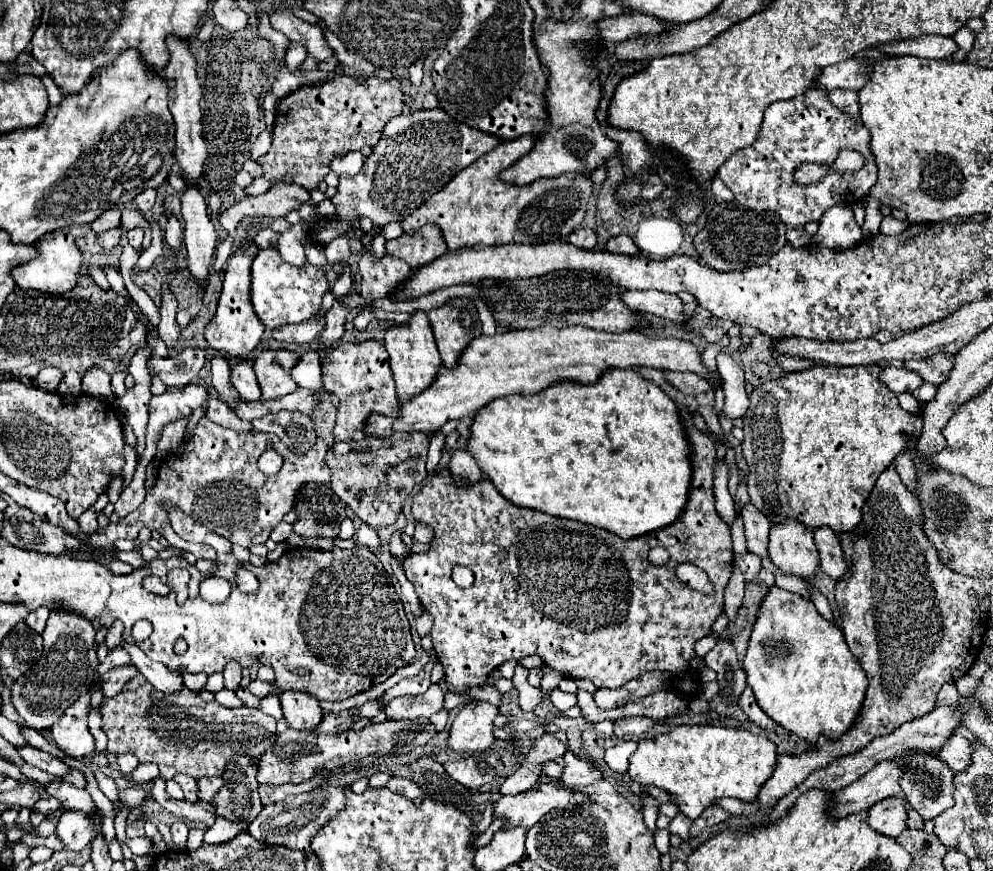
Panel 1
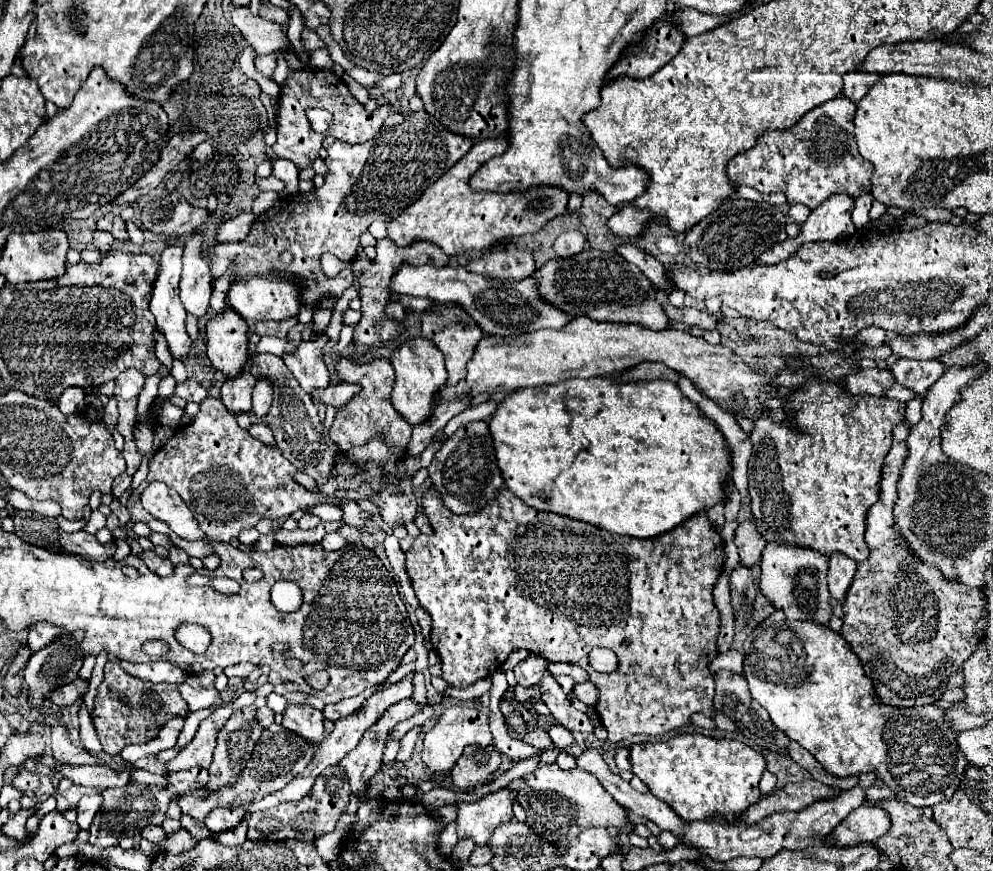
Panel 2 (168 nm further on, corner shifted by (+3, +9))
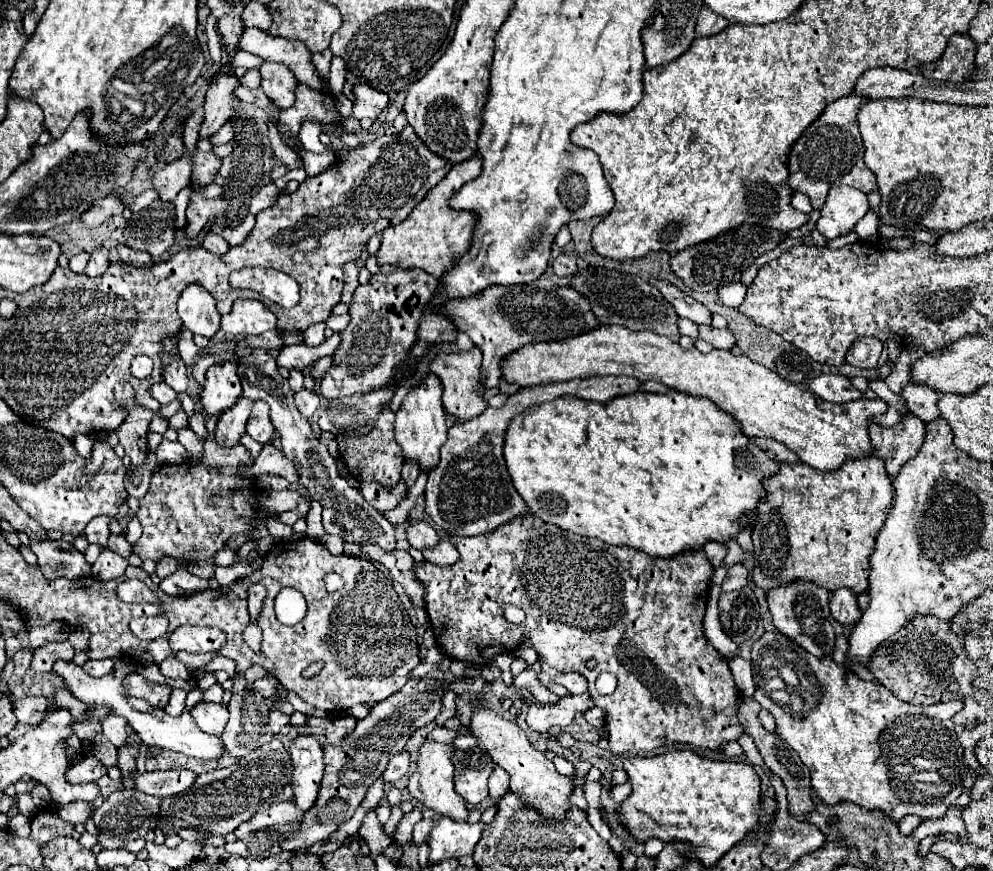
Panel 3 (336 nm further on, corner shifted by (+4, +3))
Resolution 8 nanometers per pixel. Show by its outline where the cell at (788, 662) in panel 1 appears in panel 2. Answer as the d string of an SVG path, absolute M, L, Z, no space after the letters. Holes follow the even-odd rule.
M776 610L744 642L744 676L750 684L750 694L768 710L776 728L806 748L836 778L874 772L878 780L890 786L894 796L916 808L950 800L964 778L968 762L958 748L950 720L946 720L946 710L936 704L916 708L882 704L858 656L840 634L828 626L814 626L814 622L790 622L790 626L782 622L786 622L786 616Z

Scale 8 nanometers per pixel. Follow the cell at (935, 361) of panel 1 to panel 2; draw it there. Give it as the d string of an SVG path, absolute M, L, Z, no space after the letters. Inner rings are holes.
M900 358L892 370L898 384L910 388L920 398L926 396L930 386L944 374L942 362L938 360L906 360Z

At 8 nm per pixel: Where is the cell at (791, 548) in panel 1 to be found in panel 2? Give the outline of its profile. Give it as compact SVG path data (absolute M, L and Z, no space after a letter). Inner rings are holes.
M766 544L760 566L762 566L760 590L776 610L784 610L788 620L816 622L820 626L828 626L828 620L832 616L830 594L826 584L828 558L822 558L822 554L814 554L814 550L798 550L782 544Z

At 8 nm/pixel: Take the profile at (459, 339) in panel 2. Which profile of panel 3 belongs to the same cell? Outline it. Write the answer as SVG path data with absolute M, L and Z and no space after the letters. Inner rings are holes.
M475 346L471 350L461 350L461 352L449 352L445 356L435 356L435 360L431 362L431 372L435 376L439 376L439 380L443 384L445 410L455 414L459 420L469 420L473 416L479 416L487 408L487 404L481 398L479 366L481 366L481 350L477 350Z

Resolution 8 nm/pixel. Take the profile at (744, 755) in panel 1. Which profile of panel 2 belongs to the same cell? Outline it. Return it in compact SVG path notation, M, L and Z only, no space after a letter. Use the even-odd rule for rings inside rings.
M680 734L670 738L666 744L634 744L630 748L630 762L632 772L650 788L650 792L664 800L684 822L694 820L706 820L720 814L720 818L728 822L736 822L748 806L760 802L760 790L758 782L762 778L762 772L766 770L766 760L760 752L752 750L750 746L738 742L738 740L714 740L702 734Z

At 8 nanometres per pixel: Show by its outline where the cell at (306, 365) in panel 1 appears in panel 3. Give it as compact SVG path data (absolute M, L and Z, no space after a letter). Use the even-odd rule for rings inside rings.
M301 388L297 394L295 394L295 404L297 408L301 408L303 416L313 416L315 410L319 408L319 394L315 390L307 390L307 388Z

